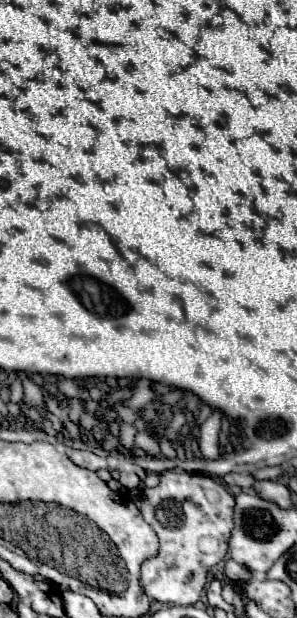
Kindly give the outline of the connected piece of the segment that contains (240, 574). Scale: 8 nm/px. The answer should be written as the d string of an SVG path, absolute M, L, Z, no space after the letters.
M229 560L224 569L224 578L229 579L229 581L234 581L238 586L243 586L244 583L249 579L250 572L244 572L244 568L234 562Z

